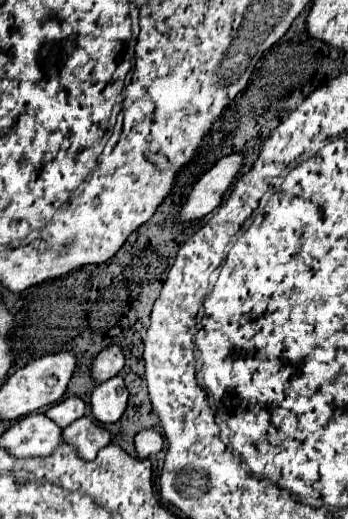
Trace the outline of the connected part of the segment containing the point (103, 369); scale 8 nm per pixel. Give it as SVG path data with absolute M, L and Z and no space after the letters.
M108 346L104 348L94 364L92 364L92 378L98 382L106 382L108 378L116 376L124 366L124 352L120 346Z

